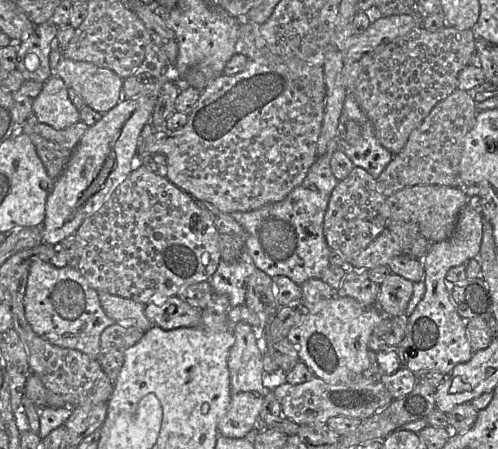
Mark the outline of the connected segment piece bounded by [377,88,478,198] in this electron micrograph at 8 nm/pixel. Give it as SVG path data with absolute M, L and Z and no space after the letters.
M456 89L437 103L422 124L409 135L406 145L377 178L378 190L388 198L395 192L417 185L458 187L458 174L464 142L474 127L478 113L470 93Z

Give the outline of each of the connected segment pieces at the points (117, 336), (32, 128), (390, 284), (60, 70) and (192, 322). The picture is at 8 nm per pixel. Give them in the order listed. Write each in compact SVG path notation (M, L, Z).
M117 322L101 333L98 361L113 386L123 366L126 350L137 344L144 333L136 327L125 327Z
M32 113L19 128L35 145L48 176L56 180L88 126L83 121L78 121L65 129L57 130L38 121Z
M390 273L379 285L377 307L383 315L392 318L403 314L413 294L413 282Z
M62 58L53 74L61 78L67 88L74 89L85 105L102 114L123 98L123 79L92 63Z
M178 296L161 301L151 301L145 305L144 309L145 315L153 325L163 330L193 328L202 324L203 310L192 307Z

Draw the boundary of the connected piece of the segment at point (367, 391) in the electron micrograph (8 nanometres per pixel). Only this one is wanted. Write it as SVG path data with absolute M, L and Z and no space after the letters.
M314 376L301 384L284 382L275 387L273 393L281 405L282 416L298 425L326 424L335 416L365 420L393 400L379 377L356 377L344 384L329 384Z

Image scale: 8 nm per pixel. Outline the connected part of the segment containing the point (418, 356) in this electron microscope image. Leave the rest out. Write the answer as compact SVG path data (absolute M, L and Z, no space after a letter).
M468 199L468 204L459 214L453 235L444 241L430 244L422 260L424 266L425 293L414 311L408 317L406 335L397 347L402 366L408 368L414 374L423 371L436 371L449 374L457 364L468 362L473 355L467 337L467 322L459 315L452 302L450 285L447 284L445 276L452 267L461 264L466 265L470 259L479 256L482 242L482 222L482 214L476 212L469 205Z

